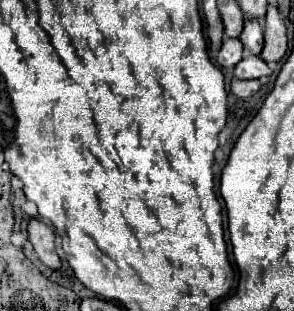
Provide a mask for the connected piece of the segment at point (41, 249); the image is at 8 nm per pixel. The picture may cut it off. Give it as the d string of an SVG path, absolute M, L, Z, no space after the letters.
M31 219L27 231L29 231L29 241L33 243L33 249L39 255L41 263L45 267L53 269L53 271L59 271L61 269L61 259L55 253L55 233L53 233L53 227L43 223L43 221Z

